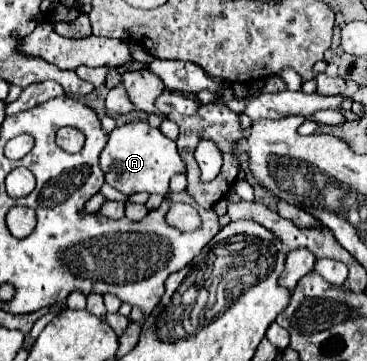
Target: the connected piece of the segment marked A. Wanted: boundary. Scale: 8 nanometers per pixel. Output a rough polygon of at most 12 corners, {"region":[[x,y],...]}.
{"region":[[148,122],[114,128],[100,154],[128,196],[166,196],[186,172],[176,142]]}

